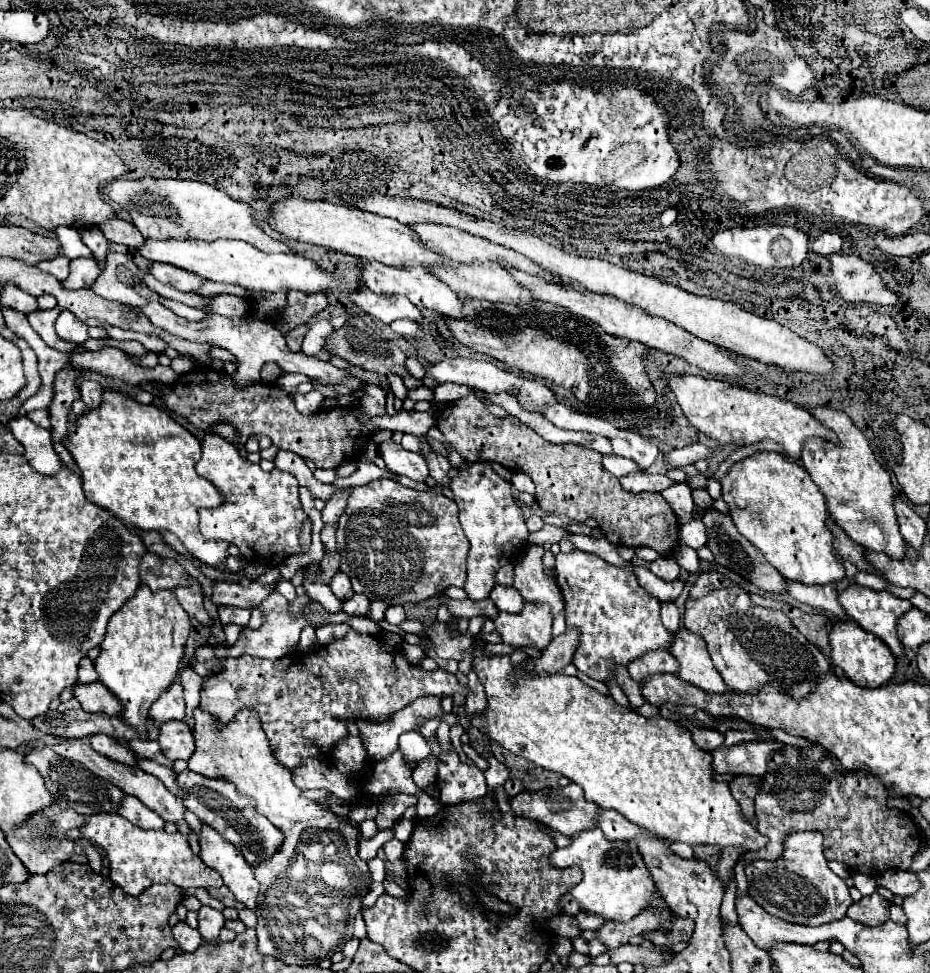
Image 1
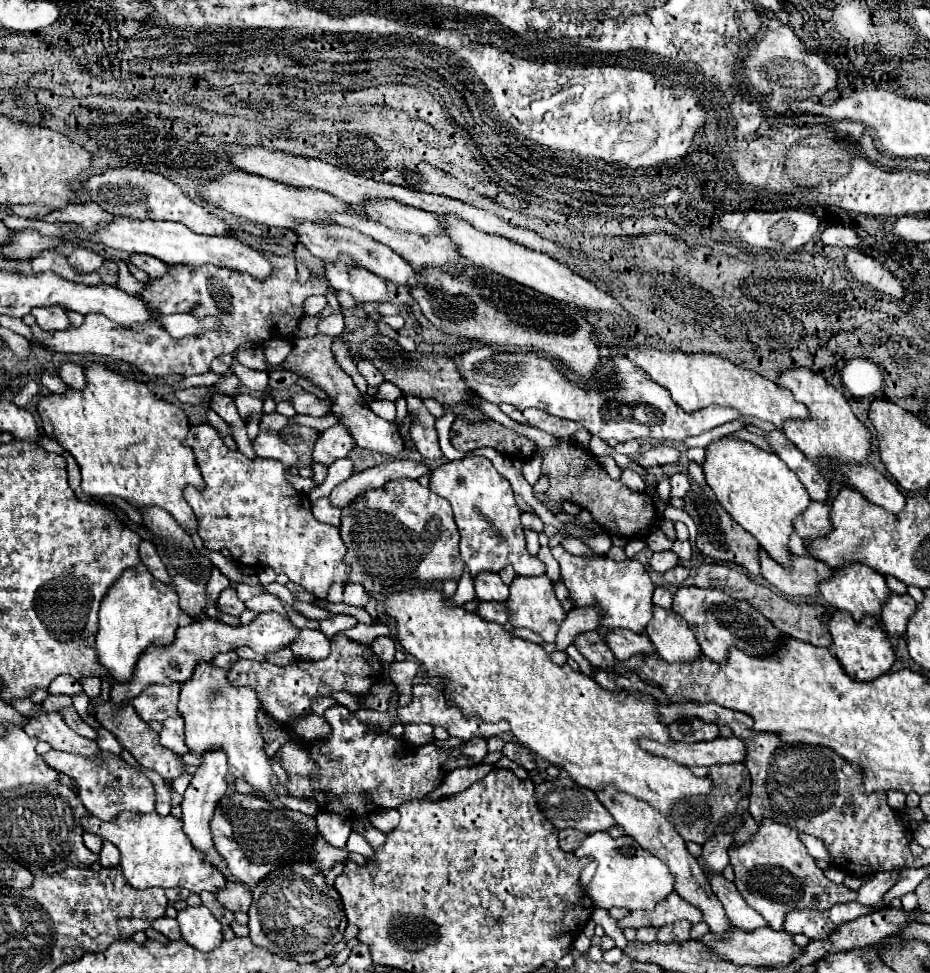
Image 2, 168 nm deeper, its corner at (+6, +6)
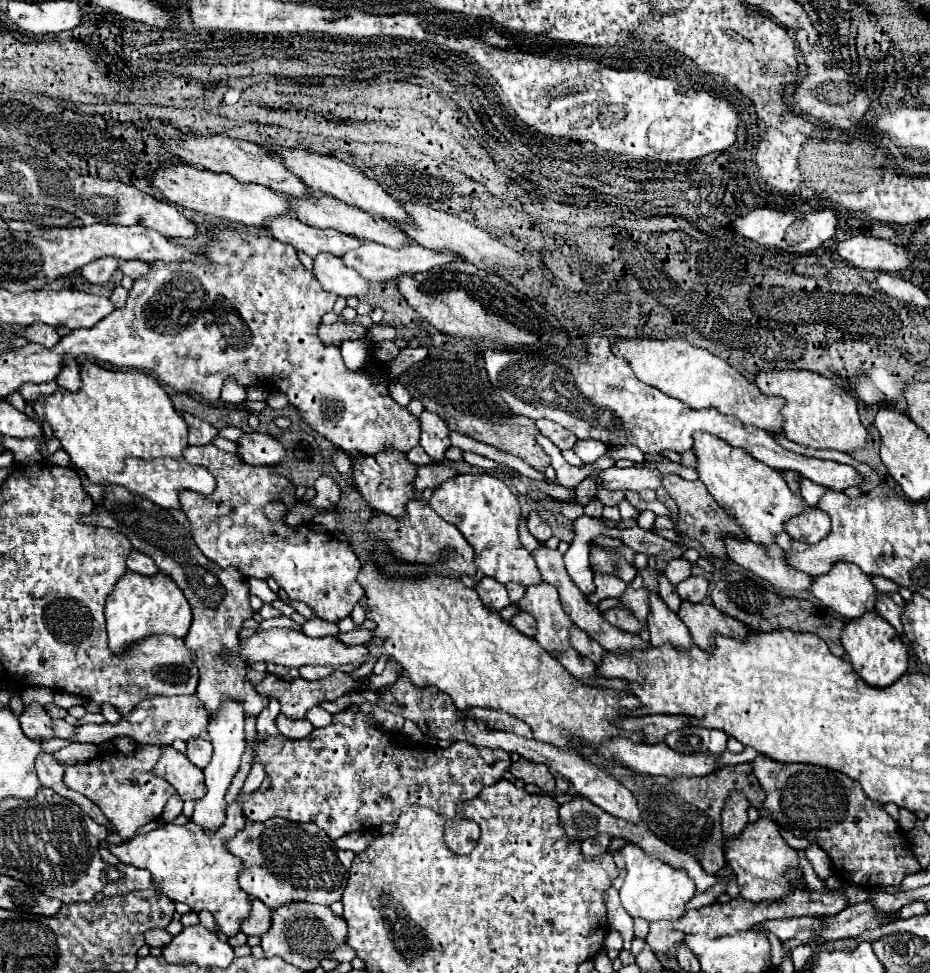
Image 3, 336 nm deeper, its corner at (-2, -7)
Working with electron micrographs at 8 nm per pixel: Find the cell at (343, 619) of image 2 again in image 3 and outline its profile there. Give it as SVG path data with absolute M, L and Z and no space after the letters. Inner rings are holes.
M354 627L348 633L338 633L336 639L342 641L344 645L368 645L372 639L372 631L362 629L362 627Z

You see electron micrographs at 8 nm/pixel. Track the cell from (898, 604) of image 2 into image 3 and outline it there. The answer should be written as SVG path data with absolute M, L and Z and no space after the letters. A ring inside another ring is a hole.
M878 593L876 599L876 613L880 617L884 617L894 629L896 633L902 633L902 613L906 611L906 601L902 599L902 595L898 593Z

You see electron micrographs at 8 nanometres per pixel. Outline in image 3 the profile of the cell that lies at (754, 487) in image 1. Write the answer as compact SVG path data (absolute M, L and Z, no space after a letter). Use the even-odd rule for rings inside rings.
M696 433L694 451L698 455L700 481L708 487L716 503L742 527L752 543L762 547L774 545L776 535L784 531L784 523L798 517L798 513L804 513L806 501L800 493L794 493L788 487L782 471L752 459L746 449L730 447L724 439L708 433Z

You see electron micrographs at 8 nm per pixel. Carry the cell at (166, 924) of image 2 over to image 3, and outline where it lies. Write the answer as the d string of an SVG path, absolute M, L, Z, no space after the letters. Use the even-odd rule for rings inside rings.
M150 929L144 933L144 937L150 947L166 947L172 941L172 935L166 929Z

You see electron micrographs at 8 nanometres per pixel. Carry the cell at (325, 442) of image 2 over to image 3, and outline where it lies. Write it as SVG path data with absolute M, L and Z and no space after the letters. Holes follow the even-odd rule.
M320 475L316 479L316 497L312 499L312 505L318 509L332 509L340 499L340 487L330 475Z

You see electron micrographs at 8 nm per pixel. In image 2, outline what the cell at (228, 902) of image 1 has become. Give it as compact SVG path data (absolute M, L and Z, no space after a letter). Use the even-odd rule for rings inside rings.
M228 882L224 890L215 894L218 902L228 908L230 912L248 912L250 902L252 902L252 892L244 884L234 884Z

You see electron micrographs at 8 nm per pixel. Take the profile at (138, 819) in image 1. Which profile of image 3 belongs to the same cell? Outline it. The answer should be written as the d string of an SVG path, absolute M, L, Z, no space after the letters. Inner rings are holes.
M138 745L132 757L124 757L118 751L112 755L102 753L92 761L66 767L64 783L96 803L112 823L116 835L120 835L122 839L132 839L142 825L160 817L166 801L170 799L170 795L174 795L172 785L152 773L158 757L160 749L152 745Z

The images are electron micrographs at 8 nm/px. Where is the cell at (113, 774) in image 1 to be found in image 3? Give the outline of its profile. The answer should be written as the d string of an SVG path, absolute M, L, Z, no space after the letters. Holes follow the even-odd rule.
M32 703L30 707L24 709L24 713L20 717L20 725L22 725L22 731L26 733L26 737L30 737L30 739L52 739L52 737L56 737L50 715L38 703Z

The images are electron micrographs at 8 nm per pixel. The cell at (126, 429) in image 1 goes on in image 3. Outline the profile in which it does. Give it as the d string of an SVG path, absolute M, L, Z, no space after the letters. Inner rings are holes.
M86 361L80 367L80 377L82 387L78 393L70 393L60 387L54 395L36 399L34 411L42 421L48 421L54 435L60 439L62 447L70 455L72 463L82 469L94 485L126 487L134 495L146 497L148 501L168 511L180 511L178 495L182 489L192 489L202 495L210 495L214 491L216 481L210 471L200 465L188 465L184 461L182 451L188 447L188 425L174 411L170 397L154 377L140 371L110 371L98 367L92 361Z

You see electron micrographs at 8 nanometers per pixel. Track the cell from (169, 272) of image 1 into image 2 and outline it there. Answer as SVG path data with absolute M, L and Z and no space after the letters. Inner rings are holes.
M130 254L128 258L136 268L144 270L150 278L160 278L166 274L166 264L162 260L156 260L154 256L146 256L146 254Z

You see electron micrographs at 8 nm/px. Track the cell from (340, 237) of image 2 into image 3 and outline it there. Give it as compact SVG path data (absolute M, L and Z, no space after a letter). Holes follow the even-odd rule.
M276 217L268 221L268 231L272 237L276 237L282 243L290 243L296 251L306 253L308 257L316 257L320 251L322 253L332 253L338 257L344 257L344 253L356 249L362 245L360 239L342 235L332 229L318 229L318 227L308 227L306 223L298 221L296 217Z

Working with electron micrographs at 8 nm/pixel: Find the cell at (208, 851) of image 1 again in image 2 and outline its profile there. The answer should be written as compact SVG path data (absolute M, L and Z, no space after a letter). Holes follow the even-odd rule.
M216 748L216 750L208 750L208 752L202 754L202 764L194 772L192 782L186 788L186 792L184 792L184 800L182 800L182 822L184 822L186 836L192 840L192 844L200 852L204 852L206 860L210 864L214 864L216 868L220 868L220 872L224 872L226 878L232 878L230 872L228 872L228 866L224 864L222 856L216 852L216 848L212 844L212 834L210 834L210 828L208 828L208 820L212 820L214 810L216 810L220 798L226 794L226 780L224 780L226 772L228 772L228 758L226 758L224 750Z

